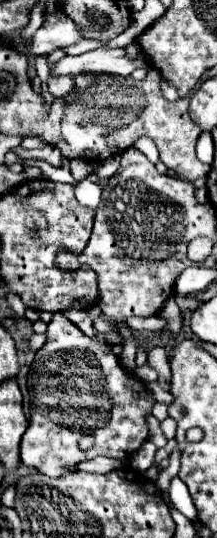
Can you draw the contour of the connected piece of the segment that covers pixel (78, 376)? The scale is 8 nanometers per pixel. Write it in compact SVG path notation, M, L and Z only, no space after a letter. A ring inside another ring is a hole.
M54 313L54 319L46 331L46 345L36 351L34 363L28 373L28 391L30 391L30 425L20 443L20 459L24 465L36 467L48 477L60 477L80 461L94 459L98 455L114 459L130 459L142 443L148 441L146 415L152 411L154 399L148 395L144 383L124 371L118 363L118 357L112 353L112 347L96 337L86 337L72 321L62 313ZM80 435L96 435L96 445L88 451L78 449Z

